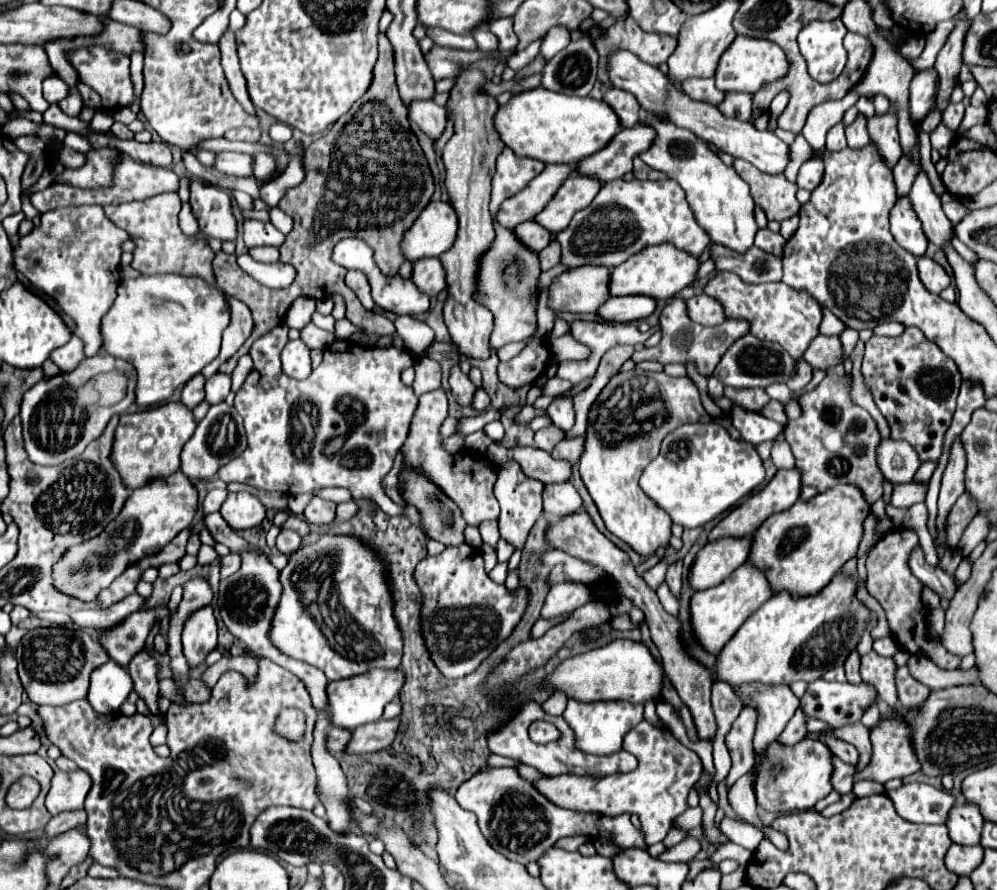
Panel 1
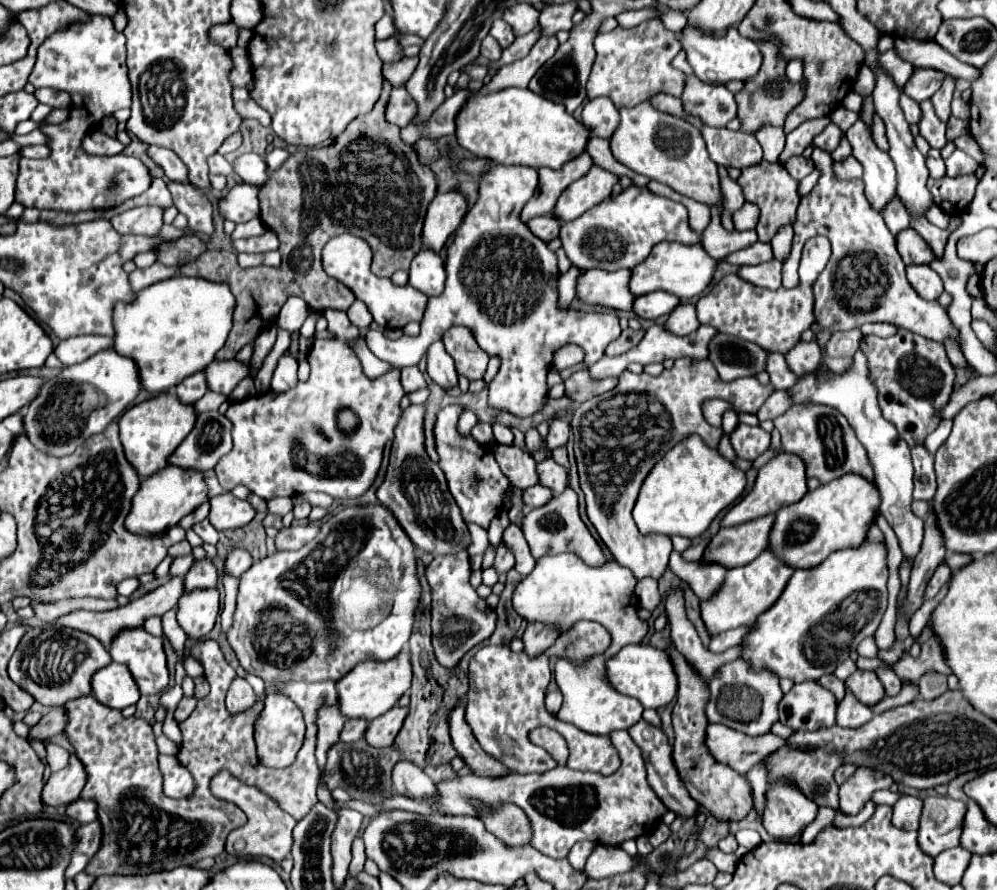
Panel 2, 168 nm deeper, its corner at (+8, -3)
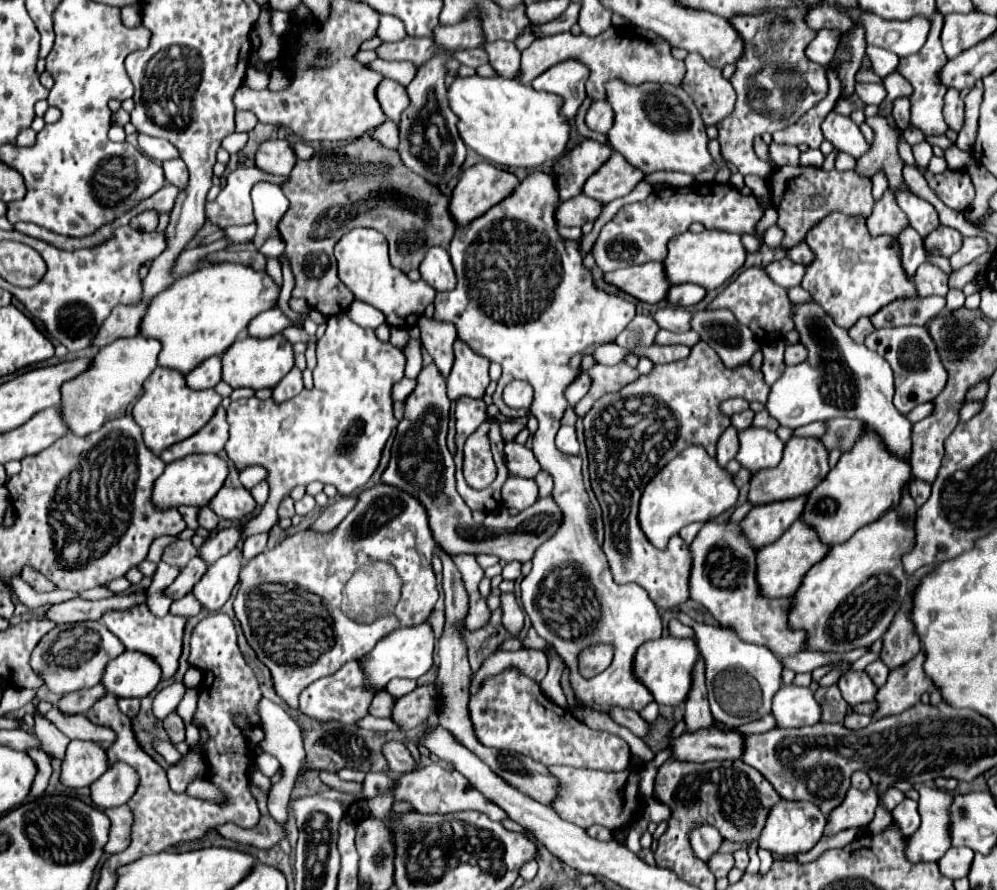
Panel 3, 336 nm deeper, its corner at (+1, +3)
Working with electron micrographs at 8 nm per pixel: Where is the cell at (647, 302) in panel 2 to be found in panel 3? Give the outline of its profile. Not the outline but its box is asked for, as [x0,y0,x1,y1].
[667,283,705,307]

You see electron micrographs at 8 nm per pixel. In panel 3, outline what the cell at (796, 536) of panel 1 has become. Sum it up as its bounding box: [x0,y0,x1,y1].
[799,431,911,545]

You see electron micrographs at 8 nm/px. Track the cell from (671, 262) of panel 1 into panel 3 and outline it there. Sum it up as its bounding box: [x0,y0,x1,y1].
[663,229,745,291]

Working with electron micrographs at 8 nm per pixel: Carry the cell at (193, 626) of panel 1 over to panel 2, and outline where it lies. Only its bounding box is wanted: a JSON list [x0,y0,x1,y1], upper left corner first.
[178,587,220,637]

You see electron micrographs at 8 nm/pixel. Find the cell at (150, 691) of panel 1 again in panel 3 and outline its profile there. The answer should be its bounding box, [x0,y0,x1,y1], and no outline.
[101,605,185,681]

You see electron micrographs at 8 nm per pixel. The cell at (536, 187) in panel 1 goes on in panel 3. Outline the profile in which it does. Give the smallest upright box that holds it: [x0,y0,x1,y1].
[553,139,613,201]

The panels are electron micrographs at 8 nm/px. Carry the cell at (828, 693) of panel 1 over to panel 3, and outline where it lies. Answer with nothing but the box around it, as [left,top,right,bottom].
[773,685,821,727]

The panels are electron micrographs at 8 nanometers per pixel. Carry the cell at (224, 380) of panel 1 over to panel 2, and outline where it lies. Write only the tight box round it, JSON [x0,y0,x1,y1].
[206,359,252,395]

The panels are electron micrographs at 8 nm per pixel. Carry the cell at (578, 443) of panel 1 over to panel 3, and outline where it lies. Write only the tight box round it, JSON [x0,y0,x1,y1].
[535,471,553,497]

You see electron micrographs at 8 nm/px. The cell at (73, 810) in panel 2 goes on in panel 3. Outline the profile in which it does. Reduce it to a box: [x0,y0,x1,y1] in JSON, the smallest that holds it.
[91,763,139,809]

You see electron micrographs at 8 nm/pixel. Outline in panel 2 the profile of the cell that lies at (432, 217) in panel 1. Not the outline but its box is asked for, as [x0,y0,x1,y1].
[422,191,468,251]

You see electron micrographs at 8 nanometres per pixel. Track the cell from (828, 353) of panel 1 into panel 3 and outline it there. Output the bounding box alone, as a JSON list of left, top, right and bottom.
[785,343,807,365]

